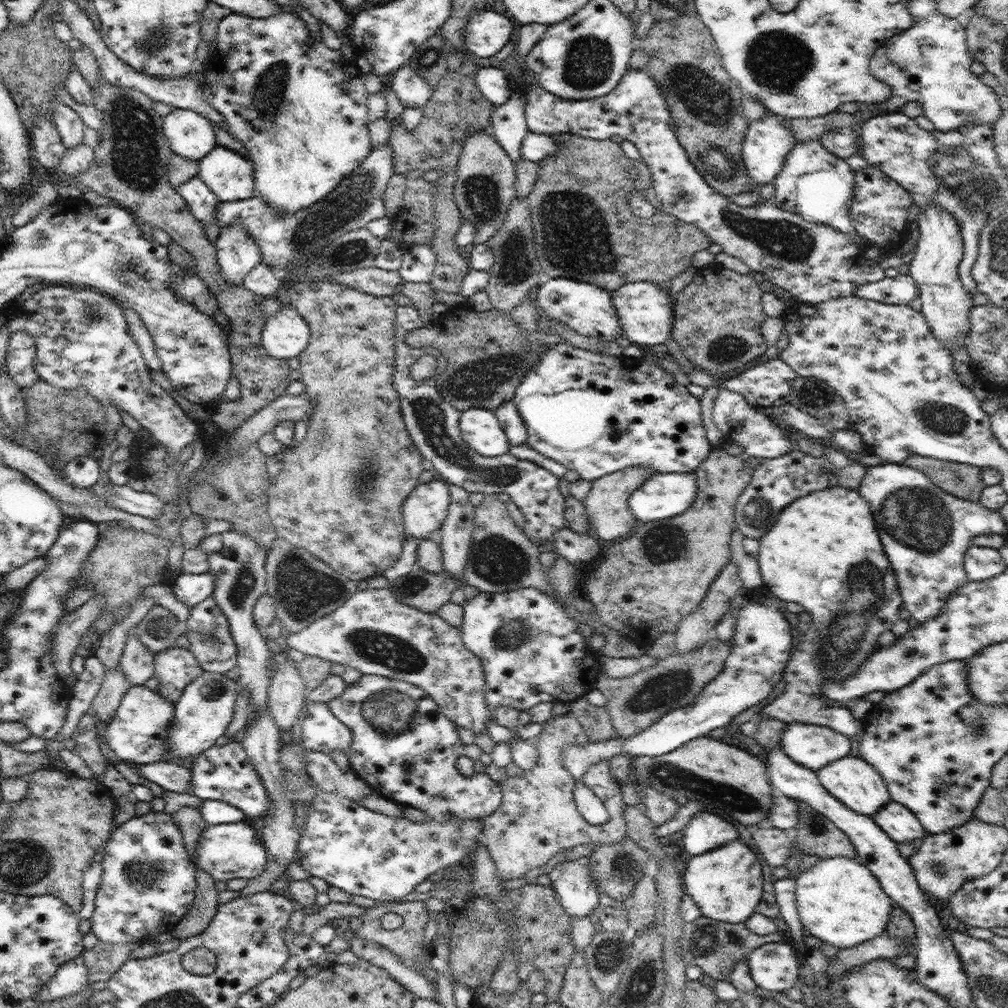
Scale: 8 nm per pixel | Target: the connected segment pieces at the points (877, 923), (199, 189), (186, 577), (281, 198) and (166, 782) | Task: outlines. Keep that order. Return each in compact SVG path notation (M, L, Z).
M847 857L826 858L792 878L800 922L812 936L847 949L886 931L895 904L866 866Z
M200 177L190 178L188 182L180 185L178 191L186 201L188 210L202 224L202 227L212 224L219 225L216 210L221 200L212 193Z
M210 571L202 574L180 572L172 591L178 600L192 608L206 598L212 597L214 582L214 575Z
M278 12L276 16L270 18L250 18L236 13L230 13L224 17L217 29L215 42L218 43L215 52L211 54L206 62L204 76L203 95L210 105L220 111L228 132L237 138L245 147L250 156L248 160L252 162L254 169L254 190L258 195L264 197L264 201L278 213L278 215L290 215L294 211L304 209L314 202L318 202L328 193L332 193L332 189L338 185L340 179L350 174L362 161L370 155L372 144L369 134L369 123L371 117L367 108L368 92L362 82L363 73L360 72L356 65L355 59L346 58L342 55L342 51L332 50L325 47L323 42L318 44L310 43L308 29L304 21L295 12Z
M168 760L140 765L137 773L140 777L160 785L164 791L189 792L191 768L185 768L180 762Z

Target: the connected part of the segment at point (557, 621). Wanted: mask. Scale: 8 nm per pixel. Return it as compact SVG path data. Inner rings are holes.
M534 586L519 588L516 590L509 590L499 593L487 593L480 591L476 596L465 601L462 605L463 608L463 621L460 626L460 636L462 642L466 645L468 650L471 650L482 661L482 668L484 669L484 679L486 679L486 700L490 711L493 712L498 706L512 706L517 708L518 711L528 711L532 707L541 703L568 703L573 699L586 697L587 694L595 688L595 682L598 678L600 671L600 653L592 651L589 648L580 629L578 623L574 618L568 618L566 610L554 595L546 593Z

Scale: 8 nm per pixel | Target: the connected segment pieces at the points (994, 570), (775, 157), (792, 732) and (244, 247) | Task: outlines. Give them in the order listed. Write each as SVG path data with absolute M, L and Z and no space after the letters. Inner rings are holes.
M970 545L963 566L970 581L981 581L1004 572L1007 564L998 549Z
M767 111L764 117L752 121L748 125L746 136L743 140L743 159L746 165L748 175L752 177L754 186L759 191L761 187L773 182L776 175L782 170L788 152L796 144L795 135L792 135L792 129L786 125L788 118Z
M787 724L781 735L781 750L792 761L817 773L828 763L854 754L851 740L814 724Z
M236 224L221 226L214 246L222 275L233 286L242 286L248 272L263 260L260 247L252 236Z

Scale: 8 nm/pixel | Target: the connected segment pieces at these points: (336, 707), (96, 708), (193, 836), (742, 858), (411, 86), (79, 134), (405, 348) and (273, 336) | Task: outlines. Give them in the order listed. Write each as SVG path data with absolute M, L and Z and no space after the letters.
M363 674L357 682L347 684L344 692L330 700L327 706L334 717L351 731L353 742L345 753L352 772L378 795L406 807L418 808L440 822L483 819L500 806L503 793L499 782L494 782L484 773L476 773L470 778L460 774L457 761L464 754L464 745L458 729L419 686L385 676Z
M118 664L114 670L106 672L104 682L102 682L91 705L91 711L104 724L108 725L129 688L130 684L128 684L128 680L126 680L126 676Z
M191 806L180 808L172 814L172 818L182 833L184 849L187 851L189 858L196 863L198 858L196 850L202 833L207 828L207 822L202 818L200 810Z
M740 839L692 856L686 864L682 881L685 892L694 899L702 915L732 924L746 922L756 912L763 893L761 864L756 854Z
M406 64L393 73L390 89L394 90L394 94L396 94L404 109L409 111L422 109L434 92L430 88L430 84L424 78L420 78Z
M59 99L54 100L52 118L67 150L76 148L76 146L80 146L84 142L86 125L73 108L70 108Z
M397 306L395 314L395 378L394 386L400 397L400 412L408 435L423 458L430 460L433 472L449 485L464 487L464 490L481 492L484 495L504 492L526 519L525 534L536 543L551 540L556 529L568 527L564 518L566 498L560 493L560 479L550 470L529 461L516 458L509 452L499 457L488 457L478 454L464 442L460 430L460 410L440 396L436 390L436 377L424 381L414 380L410 368L421 358L421 355L432 354L432 346L412 348L405 342L408 331L424 326L419 312L410 306Z
M284 304L276 315L268 317L261 332L268 354L284 360L300 356L311 337L308 323L291 304Z

